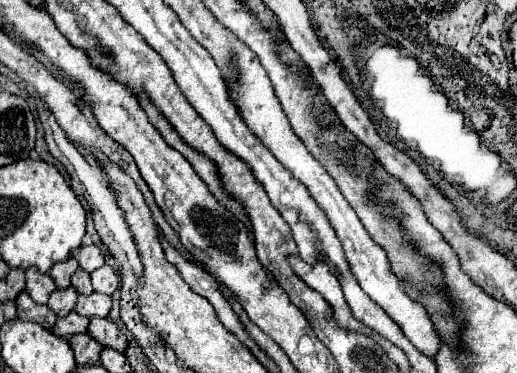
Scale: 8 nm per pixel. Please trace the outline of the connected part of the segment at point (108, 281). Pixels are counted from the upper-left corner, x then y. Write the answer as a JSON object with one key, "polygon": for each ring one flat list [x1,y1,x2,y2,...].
{"polygon":[[104,264,100,270,94,270,90,276,92,276,92,286,94,286,96,292,112,296,112,292,118,286,118,276,108,264]]}

